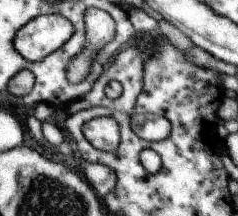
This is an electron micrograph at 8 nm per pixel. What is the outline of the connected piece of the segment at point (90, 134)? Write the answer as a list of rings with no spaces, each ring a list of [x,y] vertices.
[[[94,118],[83,125],[83,134],[102,152],[115,152],[121,144],[121,127],[116,118]]]

